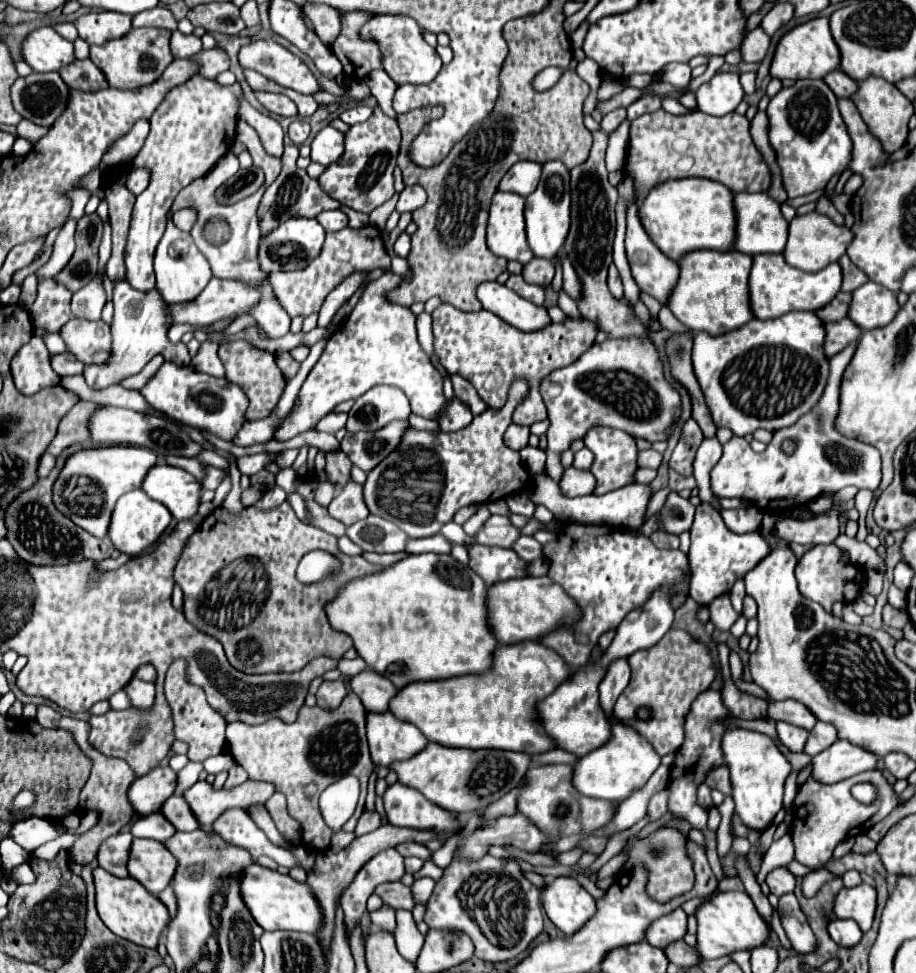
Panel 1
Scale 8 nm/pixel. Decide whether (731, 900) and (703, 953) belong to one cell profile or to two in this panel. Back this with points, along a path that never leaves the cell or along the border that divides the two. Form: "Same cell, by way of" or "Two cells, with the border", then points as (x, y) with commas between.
Same cell, by way of (705, 947)

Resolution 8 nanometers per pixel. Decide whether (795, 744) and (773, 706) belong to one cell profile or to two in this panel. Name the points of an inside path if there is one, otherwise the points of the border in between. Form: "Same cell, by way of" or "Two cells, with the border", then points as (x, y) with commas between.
Two cells, with the border (777, 722), (789, 723), (791, 726), (796, 726), (802, 728), (803, 730), (808, 730), (809, 732)

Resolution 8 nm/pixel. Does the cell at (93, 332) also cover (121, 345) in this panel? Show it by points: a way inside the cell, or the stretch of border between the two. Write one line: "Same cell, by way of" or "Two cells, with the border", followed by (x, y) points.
Two cells, with the border (85, 366), (106, 363), (106, 361), (108, 361), (108, 359), (111, 357), (111, 327)

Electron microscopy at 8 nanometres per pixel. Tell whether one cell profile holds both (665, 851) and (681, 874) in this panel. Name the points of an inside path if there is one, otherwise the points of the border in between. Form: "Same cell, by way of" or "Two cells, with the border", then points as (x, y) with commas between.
Same cell, by way of (677, 860)

